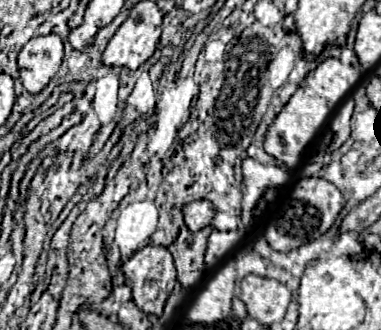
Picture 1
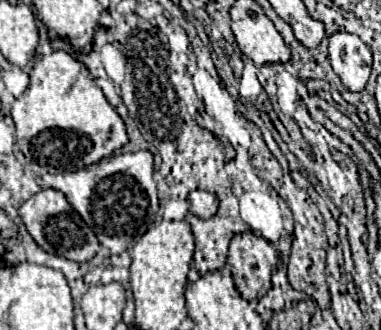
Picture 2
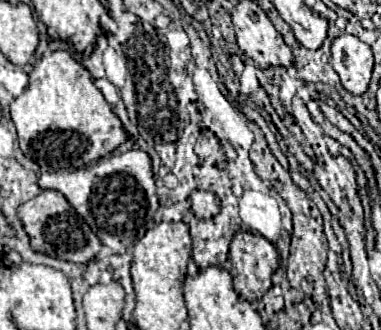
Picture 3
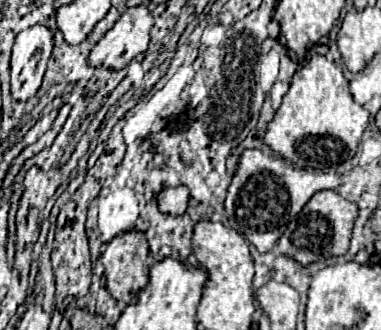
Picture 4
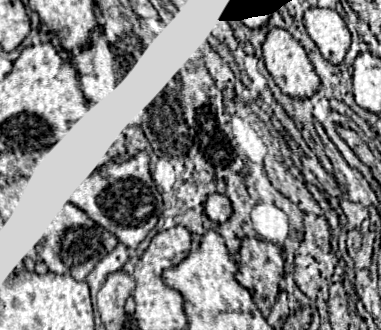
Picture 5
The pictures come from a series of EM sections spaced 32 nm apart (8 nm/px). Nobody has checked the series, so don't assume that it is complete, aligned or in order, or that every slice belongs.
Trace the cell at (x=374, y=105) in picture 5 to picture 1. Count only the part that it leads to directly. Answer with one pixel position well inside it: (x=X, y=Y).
(x=40, y=61)

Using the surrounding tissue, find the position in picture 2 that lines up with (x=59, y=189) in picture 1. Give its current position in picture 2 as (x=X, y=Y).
(x=335, y=180)

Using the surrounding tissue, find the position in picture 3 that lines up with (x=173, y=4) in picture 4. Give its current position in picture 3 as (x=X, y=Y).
(x=215, y=2)

